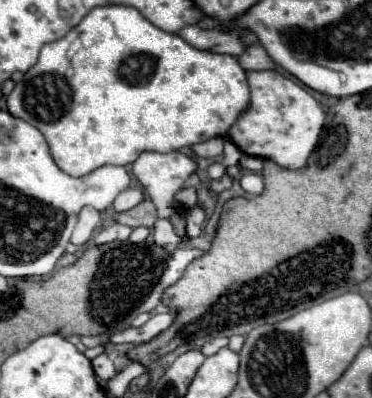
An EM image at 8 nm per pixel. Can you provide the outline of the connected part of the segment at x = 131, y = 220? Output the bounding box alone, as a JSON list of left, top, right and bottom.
[119,199,155,227]

